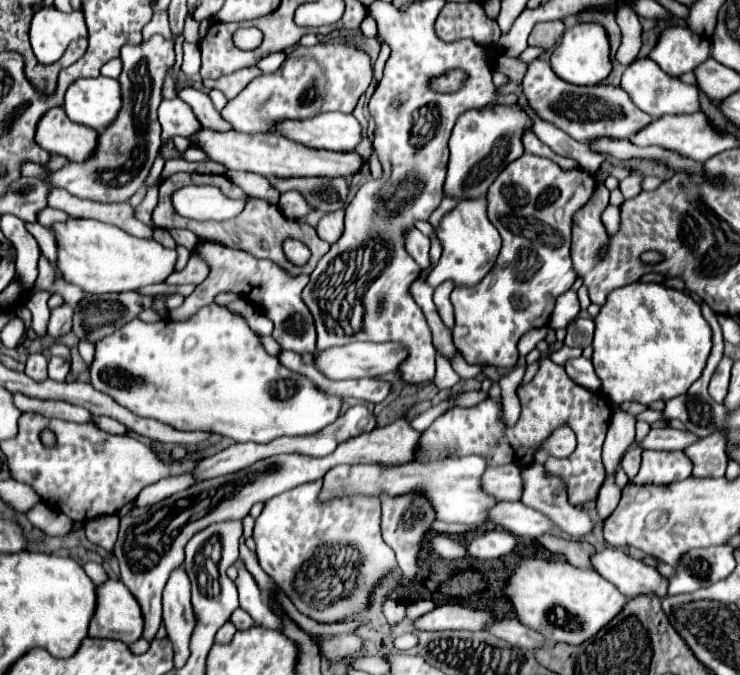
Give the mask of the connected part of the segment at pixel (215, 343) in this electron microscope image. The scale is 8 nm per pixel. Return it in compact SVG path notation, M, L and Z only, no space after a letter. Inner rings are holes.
M209 304L209 306L203 306L197 314L193 314L189 320L183 320L183 322L173 322L173 320L161 320L161 322L155 322L155 324L147 324L139 318L131 320L129 324L121 326L115 334L103 338L97 346L95 346L95 360L89 368L89 376L91 376L91 384L109 394L117 404L125 406L127 410L131 410L133 414L137 416L143 416L143 418L153 418L153 420L159 420L159 422L165 422L177 430L205 430L205 432L215 432L215 434L223 434L235 442L269 442L269 440L275 440L275 438L281 438L281 436L297 436L297 434L315 434L319 430L323 430L327 424L335 422L337 416L339 416L339 408L341 408L341 398L337 396L325 396L323 392L319 392L305 376L299 376L291 370L287 370L277 358L269 356L261 344L261 336L257 332L253 332L249 328L249 324L245 322L245 318L237 312L231 312L223 306L217 306L217 304Z

